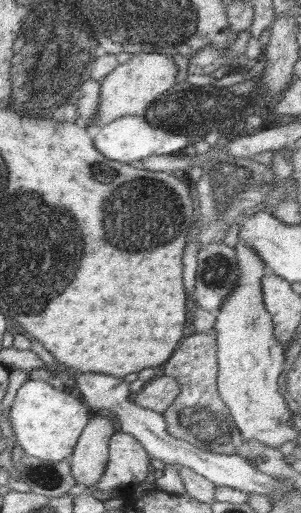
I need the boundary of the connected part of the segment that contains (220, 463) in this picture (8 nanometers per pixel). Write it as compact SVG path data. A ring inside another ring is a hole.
M69 372L70 376L74 378L78 389L82 392L84 400L86 400L85 404L92 414L116 414L118 416L118 428L123 433L132 435L148 452L150 459L160 460L164 464L178 464L191 468L195 473L202 475L217 486L231 487L247 494L257 493L268 496L281 487L282 481L280 479L260 472L246 458L242 458L239 455L223 455L204 451L191 445L186 440L173 437L167 431L162 414L146 409L139 404L134 405L134 402L129 399L130 378L116 377L103 373Z

